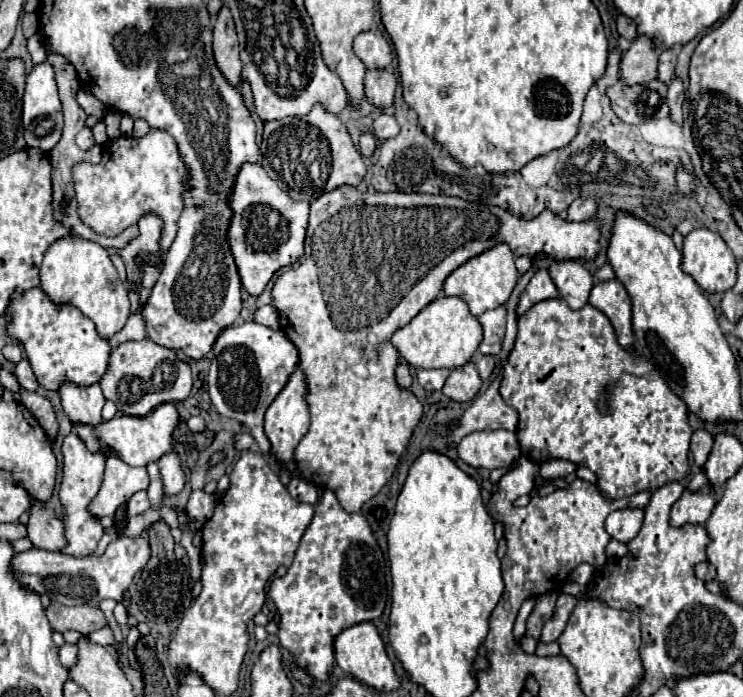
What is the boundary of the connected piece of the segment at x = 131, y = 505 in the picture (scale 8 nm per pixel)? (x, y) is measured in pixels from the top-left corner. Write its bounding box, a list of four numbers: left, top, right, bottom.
[128,491,150,517]

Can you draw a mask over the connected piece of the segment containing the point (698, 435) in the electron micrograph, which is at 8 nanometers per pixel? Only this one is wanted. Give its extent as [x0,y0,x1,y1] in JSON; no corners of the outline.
[690,431,714,467]

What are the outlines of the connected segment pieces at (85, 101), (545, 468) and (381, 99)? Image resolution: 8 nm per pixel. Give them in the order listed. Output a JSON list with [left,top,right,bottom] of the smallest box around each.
[[78,89,106,117],[540,459,576,479],[366,71,396,107]]

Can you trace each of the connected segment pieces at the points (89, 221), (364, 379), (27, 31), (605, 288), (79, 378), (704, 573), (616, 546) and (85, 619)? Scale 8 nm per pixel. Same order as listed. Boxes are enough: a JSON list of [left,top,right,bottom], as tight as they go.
[[72,129,188,269],[272,185,602,511],[22,13,38,39],[590,279,634,349],[6,287,112,391],[694,561,716,581],[606,539,630,559],[46,601,108,635]]

